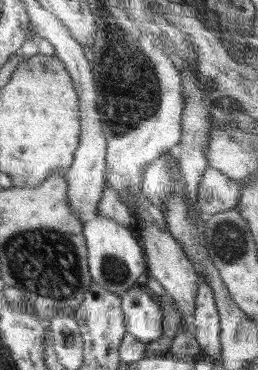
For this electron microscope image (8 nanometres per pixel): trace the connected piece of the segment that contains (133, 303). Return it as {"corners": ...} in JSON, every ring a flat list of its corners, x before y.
{"corners":[[140,282,120,296,120,302,127,334,131,334,145,344,161,337,163,333,163,314,158,297,153,292,147,288,142,288]]}

